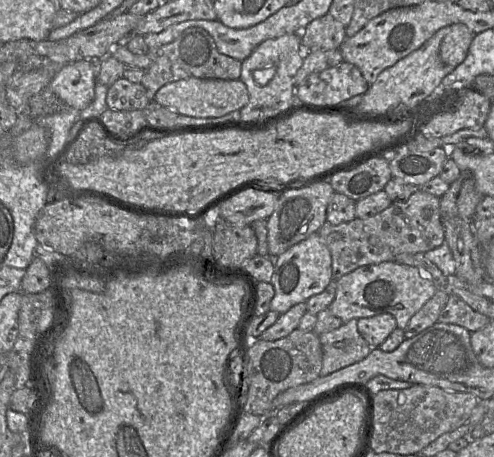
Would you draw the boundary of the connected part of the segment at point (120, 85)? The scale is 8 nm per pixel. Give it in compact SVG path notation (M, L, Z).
M121 77L108 88L106 103L112 110L144 110L150 101L141 83Z

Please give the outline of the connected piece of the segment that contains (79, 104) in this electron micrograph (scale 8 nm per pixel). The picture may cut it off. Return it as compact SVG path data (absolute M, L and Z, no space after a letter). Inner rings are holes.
M84 59L64 64L51 80L51 90L65 105L84 110L95 97L99 62L99 59Z

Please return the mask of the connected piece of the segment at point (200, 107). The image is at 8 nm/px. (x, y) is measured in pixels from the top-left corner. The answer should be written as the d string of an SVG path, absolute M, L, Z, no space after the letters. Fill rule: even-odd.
M186 78L162 86L154 101L180 115L196 118L216 118L239 112L249 102L246 85L240 80Z

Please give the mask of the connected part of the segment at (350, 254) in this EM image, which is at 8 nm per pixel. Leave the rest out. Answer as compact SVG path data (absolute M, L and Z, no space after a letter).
M420 190L406 200L392 202L385 210L369 218L355 218L339 225L326 221L318 233L331 254L333 280L361 266L394 261L399 254L425 253L445 241L440 198Z

